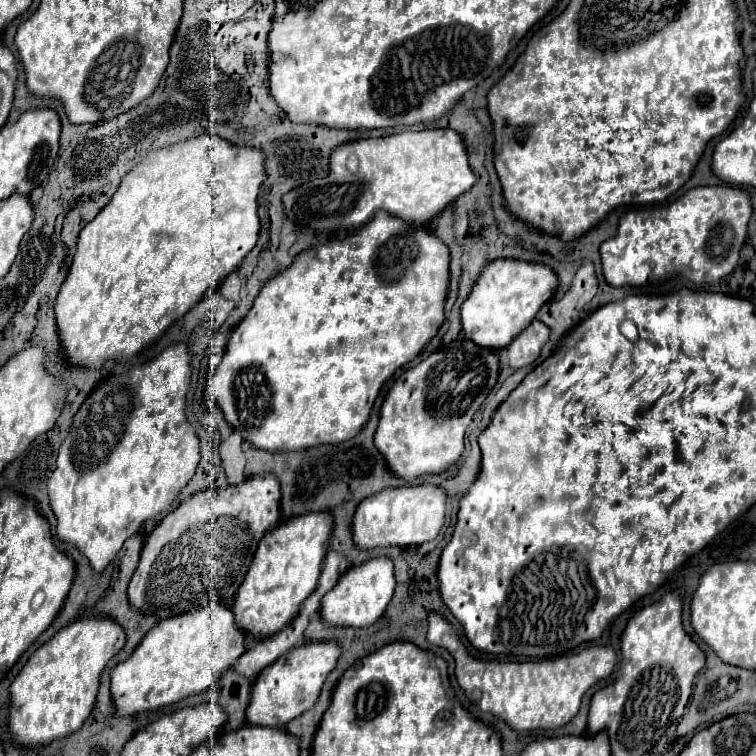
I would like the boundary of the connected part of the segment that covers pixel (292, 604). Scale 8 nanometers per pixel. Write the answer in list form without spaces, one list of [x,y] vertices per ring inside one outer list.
[[[308,512],[288,518],[264,534],[232,606],[242,630],[270,636],[296,616],[300,604],[316,590],[332,526],[332,512]]]

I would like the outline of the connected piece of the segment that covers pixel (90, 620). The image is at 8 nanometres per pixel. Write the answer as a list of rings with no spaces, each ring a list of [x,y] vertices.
[[[88,616],[88,618],[78,618],[64,626],[60,632],[56,632],[44,646],[40,646],[26,666],[20,670],[16,680],[10,686],[10,730],[12,736],[18,744],[50,744],[56,738],[64,738],[72,732],[76,732],[84,720],[90,716],[98,688],[100,688],[100,676],[110,662],[114,654],[118,654],[124,648],[124,630],[122,626],[106,616]]]

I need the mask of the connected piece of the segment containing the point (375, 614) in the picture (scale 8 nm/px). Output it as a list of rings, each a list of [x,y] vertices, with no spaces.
[[[378,556],[358,566],[350,566],[338,580],[336,588],[328,592],[322,600],[322,618],[332,626],[356,626],[366,628],[374,624],[386,610],[388,602],[394,596],[396,578],[394,578],[394,562],[388,556]]]

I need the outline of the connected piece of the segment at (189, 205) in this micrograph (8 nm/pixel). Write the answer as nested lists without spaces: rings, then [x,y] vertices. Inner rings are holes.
[[[202,134],[196,138],[188,138],[184,142],[160,148],[156,152],[150,152],[138,166],[134,166],[120,182],[116,194],[112,200],[98,212],[98,216],[88,222],[76,242],[76,256],[72,262],[72,268],[68,272],[68,278],[64,280],[60,294],[56,298],[56,320],[58,320],[58,334],[60,334],[60,344],[66,350],[66,356],[70,358],[72,364],[78,366],[88,366],[88,368],[100,368],[104,360],[114,358],[114,360],[124,360],[134,356],[138,350],[142,350],[148,342],[156,340],[162,336],[162,332],[182,318],[202,296],[208,288],[218,286],[230,272],[234,272],[244,256],[254,248],[260,232],[260,220],[258,220],[258,192],[268,180],[264,172],[264,152],[252,146],[236,146],[226,140],[222,140],[216,134]]]

